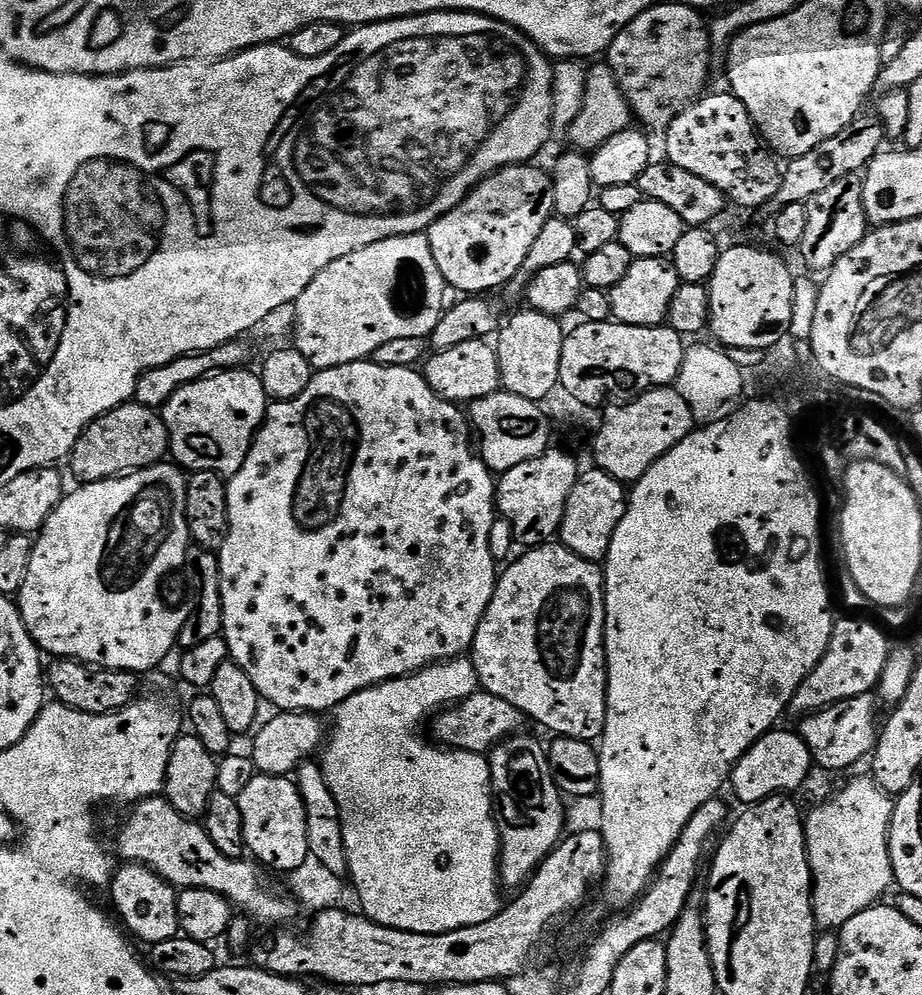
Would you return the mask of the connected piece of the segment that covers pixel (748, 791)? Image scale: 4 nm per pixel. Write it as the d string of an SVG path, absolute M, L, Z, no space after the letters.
M773 730L760 738L732 768L730 789L741 800L741 805L751 806L762 802L771 796L781 794L796 794L796 791L808 780L808 775L814 772L814 761L806 742L799 731L780 732Z

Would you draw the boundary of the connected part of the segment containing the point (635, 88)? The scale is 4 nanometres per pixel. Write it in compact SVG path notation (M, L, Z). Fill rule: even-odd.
M657 2L622 29L606 53L606 63L615 74L633 117L641 120L645 129L667 130L672 119L705 91L709 25L697 9L684 4Z

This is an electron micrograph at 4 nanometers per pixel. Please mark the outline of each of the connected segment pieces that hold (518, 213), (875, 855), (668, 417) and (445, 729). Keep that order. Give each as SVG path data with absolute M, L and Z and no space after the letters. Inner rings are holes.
M527 163L514 164L485 176L478 187L457 208L450 210L438 222L434 222L427 230L430 250L434 254L434 262L438 262L438 270L442 270L445 285L458 289L462 294L488 294L491 288L507 285L526 262L526 254L530 254L530 246L538 239L542 226L553 219L554 190L552 177L540 168L528 168Z
M871 775L856 776L841 792L836 792L825 804L807 813L804 838L808 842L808 865L812 867L812 909L816 927L820 930L839 930L854 914L875 908L885 899L888 887L893 887L892 863L888 831L892 821L893 797L888 795Z
M675 387L651 388L641 396L603 409L600 428L594 433L595 467L621 482L635 482L682 438L694 431L694 417L686 398ZM629 480L629 481L628 481Z
M477 690L472 696L466 697L459 706L437 712L431 717L431 724L433 736L431 739L437 745L448 750L488 754L503 740L517 735L523 729L520 727L526 724L526 717L523 712L510 706L506 698L498 698L489 692Z

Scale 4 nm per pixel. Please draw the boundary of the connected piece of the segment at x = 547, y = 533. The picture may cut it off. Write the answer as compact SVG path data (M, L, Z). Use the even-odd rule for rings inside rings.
M549 450L538 458L530 458L522 462L522 466L514 466L514 470L503 472L496 485L496 506L502 519L510 522L516 535L517 545L525 544L523 547L531 550L549 543L559 533L560 523L566 514L566 502L574 490L581 471L581 465L576 465L576 460L570 453Z

